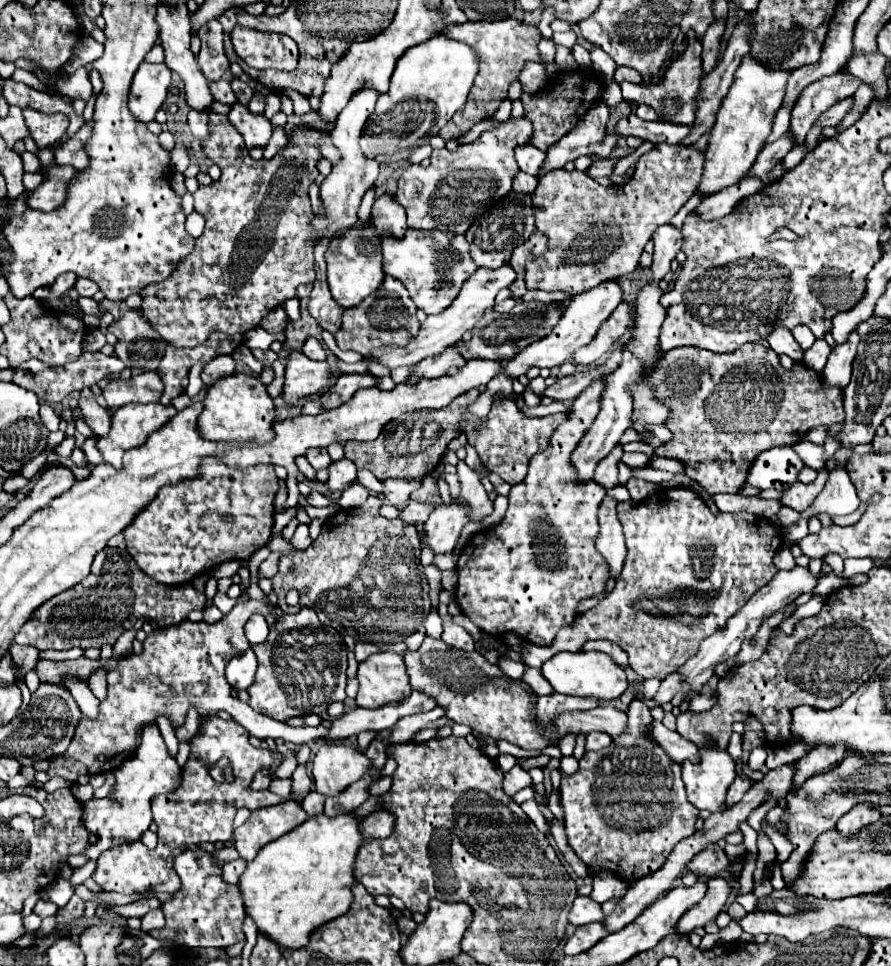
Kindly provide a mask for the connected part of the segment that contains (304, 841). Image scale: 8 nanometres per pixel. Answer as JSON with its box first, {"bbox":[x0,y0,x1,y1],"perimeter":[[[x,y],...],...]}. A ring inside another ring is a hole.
{"bbox":[239,814,363,950],"perimeter":[[[325,814],[313,816],[305,824],[297,826],[297,830],[291,830],[279,840],[269,842],[269,846],[263,846],[257,858],[253,862],[247,862],[245,872],[239,876],[239,890],[247,916],[253,918],[259,934],[273,940],[281,950],[299,950],[309,944],[309,936],[319,926],[343,916],[349,910],[353,902],[351,884],[355,882],[353,864],[363,842],[359,824],[361,822],[351,814],[333,818],[327,818]]]}

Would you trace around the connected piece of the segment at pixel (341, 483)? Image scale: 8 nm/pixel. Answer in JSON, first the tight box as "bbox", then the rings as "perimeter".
{"bbox":[325,458,357,492],"perimeter":[[[343,458],[329,466],[329,478],[325,486],[329,492],[343,492],[349,484],[355,482],[355,478],[357,478],[357,468],[353,466],[351,460]]]}

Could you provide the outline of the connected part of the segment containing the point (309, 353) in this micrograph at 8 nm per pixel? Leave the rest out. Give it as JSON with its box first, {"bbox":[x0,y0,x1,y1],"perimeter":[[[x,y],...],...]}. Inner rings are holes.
{"bbox":[303,338,325,360],"perimeter":[[[309,338],[305,344],[303,344],[303,352],[307,358],[313,358],[313,360],[325,360],[325,350],[323,346],[319,344],[317,338]]]}

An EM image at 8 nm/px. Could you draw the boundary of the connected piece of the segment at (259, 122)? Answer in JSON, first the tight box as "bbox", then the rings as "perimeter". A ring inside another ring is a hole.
{"bbox":[229,102,273,148],"perimeter":[[[237,102],[229,112],[229,120],[245,138],[247,148],[265,148],[267,146],[271,132],[273,132],[273,126],[263,114],[255,116],[247,110],[247,106]]]}

